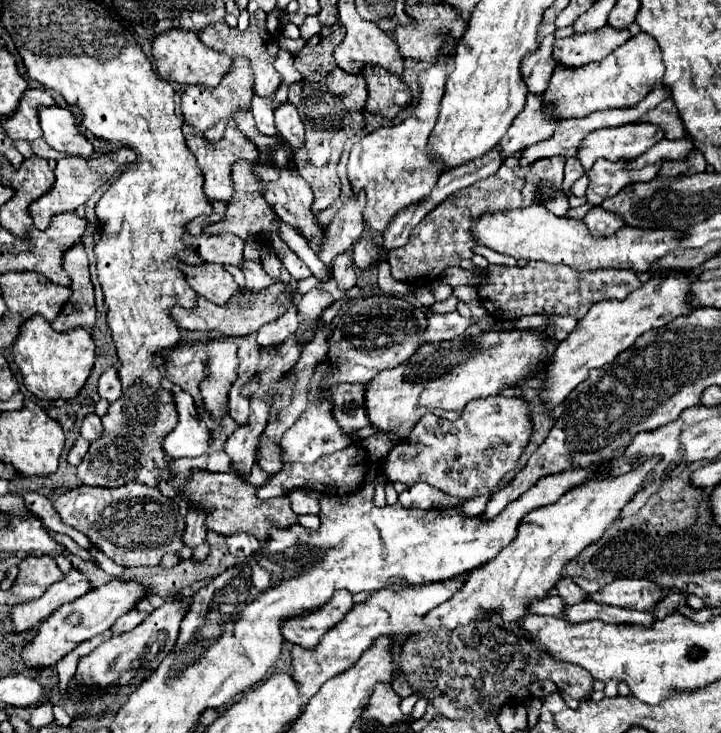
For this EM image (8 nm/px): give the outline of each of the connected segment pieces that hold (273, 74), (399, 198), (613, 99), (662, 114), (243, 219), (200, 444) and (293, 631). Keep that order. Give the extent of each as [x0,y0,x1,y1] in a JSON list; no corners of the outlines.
[[198,11,280,97],[348,51,448,235],[544,31,664,117],[640,99,688,139],[222,161,280,241],[162,391,210,457],[282,591,352,649]]

